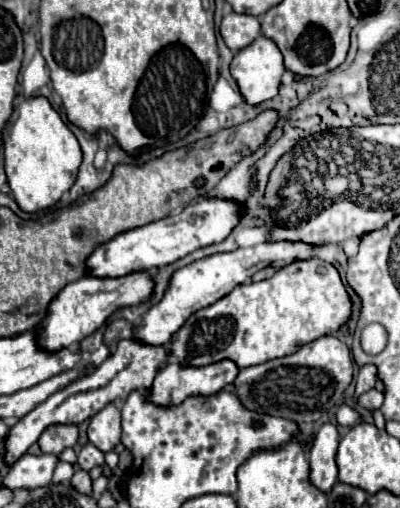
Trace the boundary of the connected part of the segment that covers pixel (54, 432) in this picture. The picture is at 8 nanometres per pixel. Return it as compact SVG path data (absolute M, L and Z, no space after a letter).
M51 425L39 437L39 447L43 453L59 455L65 447L73 447L77 441L77 425Z

